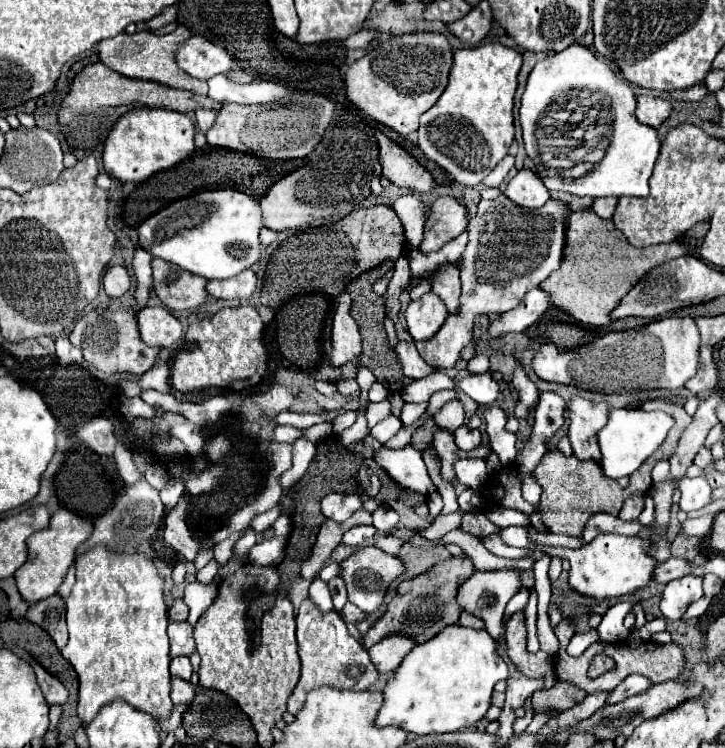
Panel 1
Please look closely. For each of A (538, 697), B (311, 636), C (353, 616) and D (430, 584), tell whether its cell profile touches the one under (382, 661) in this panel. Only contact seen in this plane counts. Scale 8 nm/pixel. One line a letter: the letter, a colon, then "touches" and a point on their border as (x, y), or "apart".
A: apart
B: touches (373, 662)
C: apart
D: touches (395, 632)

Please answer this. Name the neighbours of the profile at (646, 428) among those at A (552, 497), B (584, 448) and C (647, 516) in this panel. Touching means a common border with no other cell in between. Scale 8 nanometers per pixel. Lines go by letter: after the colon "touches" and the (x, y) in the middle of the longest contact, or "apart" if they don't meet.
A: touches (666, 435)
B: touches (597, 436)
C: apart

